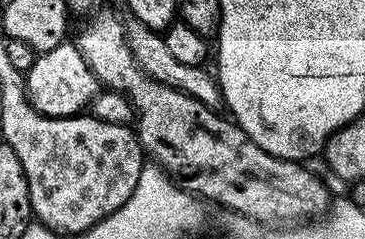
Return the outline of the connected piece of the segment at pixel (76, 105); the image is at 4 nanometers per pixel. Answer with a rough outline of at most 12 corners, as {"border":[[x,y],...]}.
{"border":[[77,44],[39,53],[24,82],[45,117],[81,114],[100,84]]}

